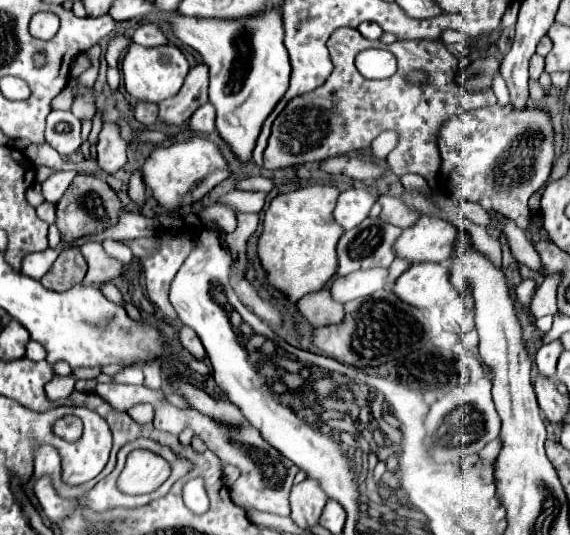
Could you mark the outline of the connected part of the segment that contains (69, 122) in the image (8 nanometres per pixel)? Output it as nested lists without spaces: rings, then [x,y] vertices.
[[[52,111],[46,119],[46,141],[60,153],[70,155],[80,149],[80,119],[72,111]]]

